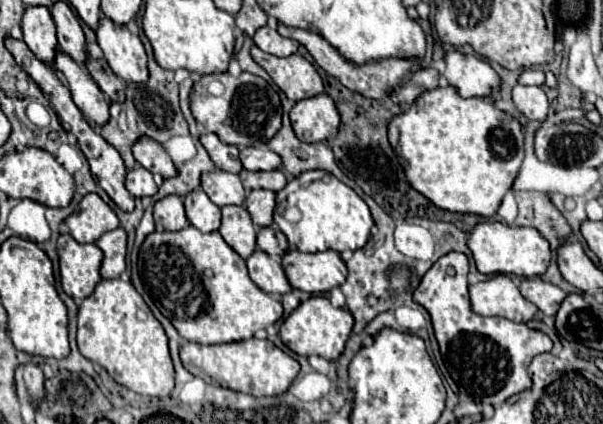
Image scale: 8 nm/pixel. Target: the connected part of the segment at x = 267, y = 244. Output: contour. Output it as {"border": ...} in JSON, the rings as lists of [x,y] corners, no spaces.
{"border":[[[272,224],[272,226],[266,226],[258,232],[258,248],[262,252],[270,254],[272,258],[282,258],[288,252],[290,244],[288,244],[286,236],[282,234],[282,230]]]}

